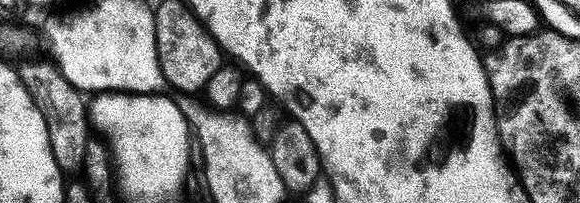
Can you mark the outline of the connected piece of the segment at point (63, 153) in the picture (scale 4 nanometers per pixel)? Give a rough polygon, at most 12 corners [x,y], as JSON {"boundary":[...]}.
{"boundary":[[50,58],[18,64],[59,170],[84,164],[89,103]]}

